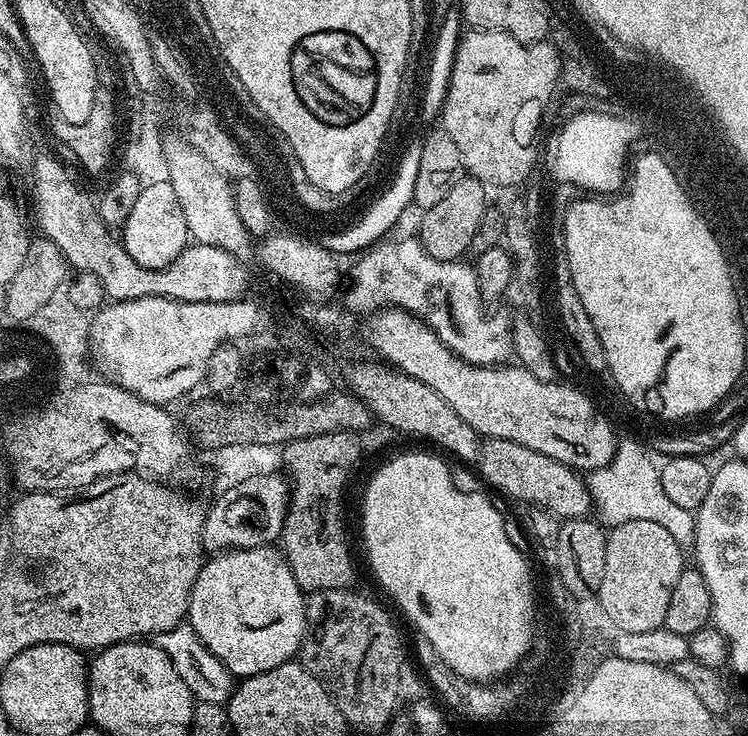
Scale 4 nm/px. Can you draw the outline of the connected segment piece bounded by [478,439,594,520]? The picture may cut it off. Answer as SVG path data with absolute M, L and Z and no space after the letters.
M489 439L483 445L479 464L480 472L490 487L516 500L536 504L532 506L551 512L557 518L578 520L593 511L592 495L588 492L587 483L573 469L554 458L546 458L546 454L538 454L538 450L530 450L530 446L518 446L518 442L509 440Z

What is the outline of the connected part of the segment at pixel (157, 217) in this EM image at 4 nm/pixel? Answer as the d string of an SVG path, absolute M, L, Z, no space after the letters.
M167 179L145 183L141 187L130 216L124 222L122 233L124 248L138 266L168 268L170 262L184 252L190 243L186 214L182 214L178 194L174 194L174 186Z

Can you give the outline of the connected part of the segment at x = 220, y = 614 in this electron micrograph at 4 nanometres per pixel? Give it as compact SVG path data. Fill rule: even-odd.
M272 546L234 548L208 559L200 565L200 573L194 582L192 597L188 603L186 620L195 630L196 637L208 647L214 658L218 658L218 662L222 662L232 671L233 677L236 678L262 674L266 670L274 670L289 663L299 653L308 619L304 613L305 593L298 586L288 561Z

